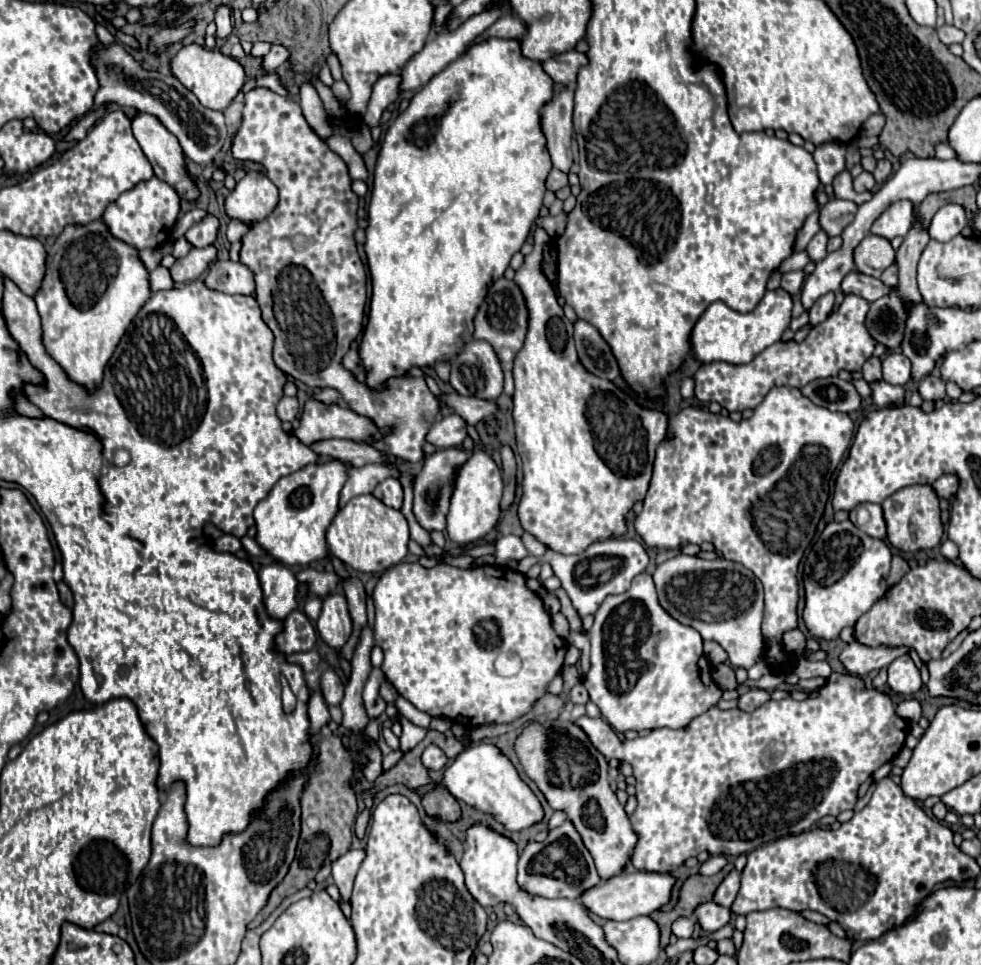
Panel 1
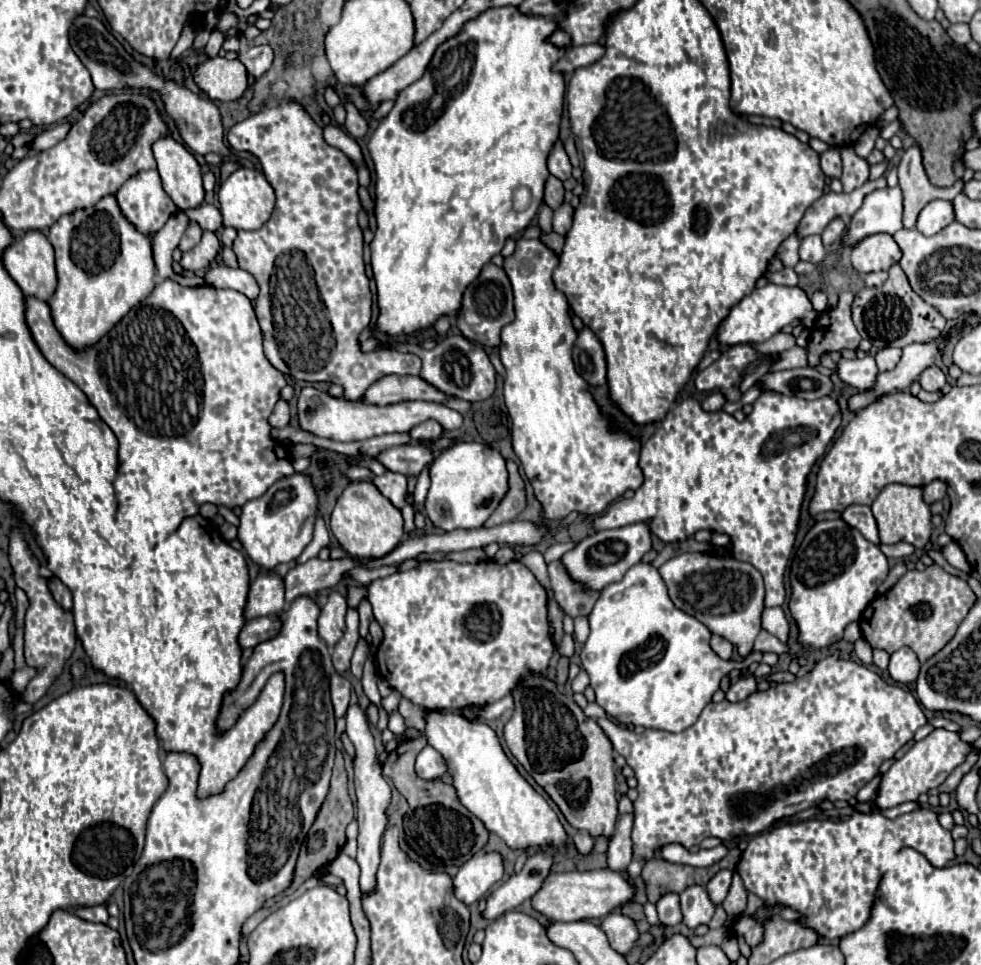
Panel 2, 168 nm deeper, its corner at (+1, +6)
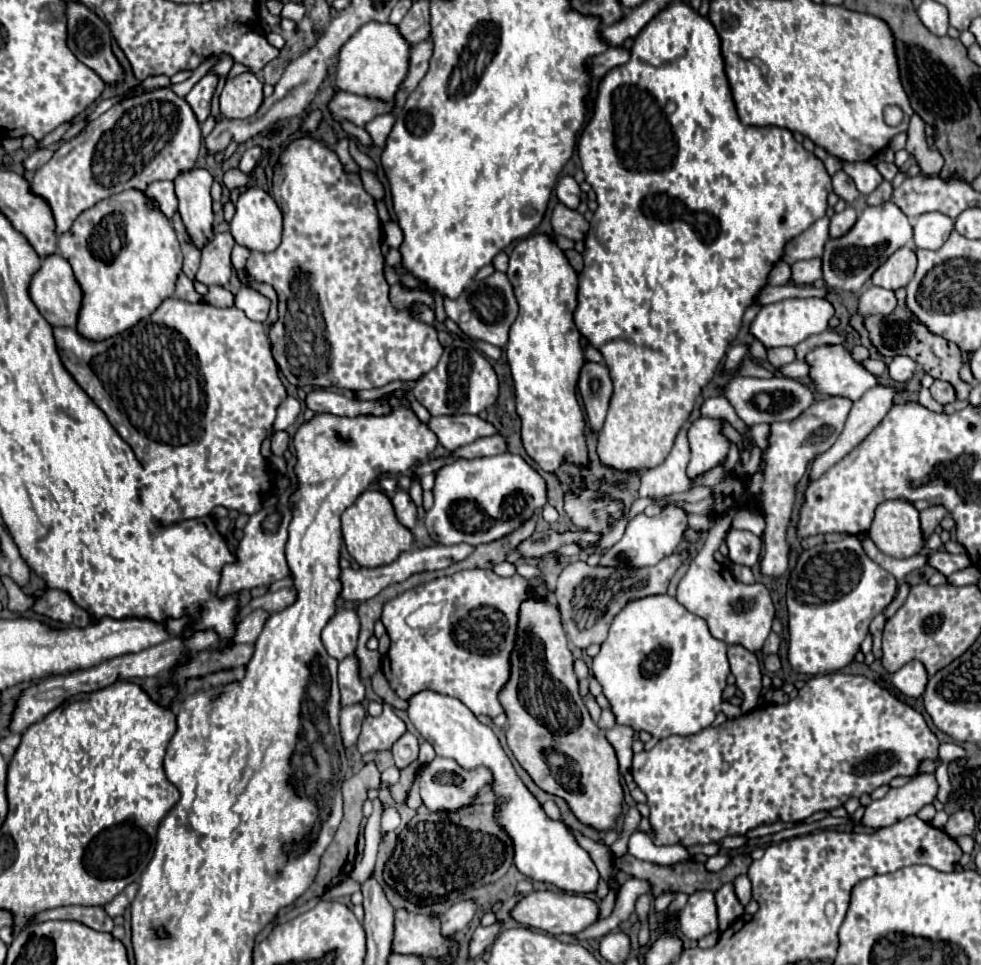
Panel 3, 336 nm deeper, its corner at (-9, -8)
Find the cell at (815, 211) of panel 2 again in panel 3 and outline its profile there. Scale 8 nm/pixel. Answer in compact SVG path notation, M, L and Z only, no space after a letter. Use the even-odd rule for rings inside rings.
M819 218L811 228L807 228L803 234L787 242L781 260L787 264L795 264L799 260L811 260L819 258L821 250L829 238L829 218Z

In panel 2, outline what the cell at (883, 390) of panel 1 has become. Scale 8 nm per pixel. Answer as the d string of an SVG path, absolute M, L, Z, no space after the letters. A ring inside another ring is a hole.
M869 354L859 360L845 360L843 358L837 362L837 368L839 368L839 378L859 390L871 390L877 382L877 374L879 374L875 360Z

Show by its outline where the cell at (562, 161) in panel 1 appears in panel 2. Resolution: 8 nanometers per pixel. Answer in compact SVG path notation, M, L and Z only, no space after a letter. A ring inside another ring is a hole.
M555 142L549 158L547 158L547 166L549 166L549 172L553 176L557 176L559 180L567 180L571 176L571 162L569 162L569 156L563 148L563 142Z

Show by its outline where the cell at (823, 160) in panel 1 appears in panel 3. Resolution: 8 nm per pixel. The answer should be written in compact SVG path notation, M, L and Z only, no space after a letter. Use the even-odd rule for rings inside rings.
M839 170L839 172L833 176L833 192L835 192L839 198L843 198L847 204L851 204L855 198L861 196L859 190L857 190L857 186L855 186L855 182L853 182L843 170Z

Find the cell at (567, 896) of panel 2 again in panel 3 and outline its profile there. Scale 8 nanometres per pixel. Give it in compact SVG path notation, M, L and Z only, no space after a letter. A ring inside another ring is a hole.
M551 890L545 892L531 892L523 896L513 908L511 908L511 918L515 918L521 926L527 928L537 928L547 934L577 934L585 930L589 924L597 922L599 916L599 906L589 900L587 896L577 896L577 894L557 894Z

